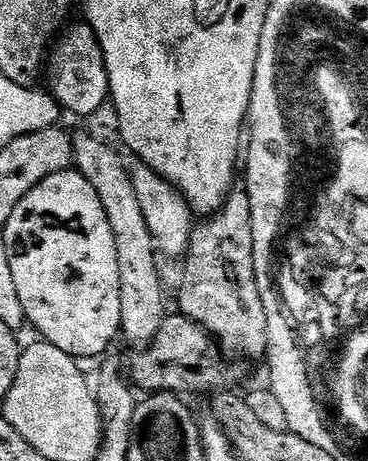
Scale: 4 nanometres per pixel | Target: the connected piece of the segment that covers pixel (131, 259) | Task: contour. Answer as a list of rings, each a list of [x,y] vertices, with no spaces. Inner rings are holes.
[[[86,133],[74,135],[75,168],[95,189],[100,203],[108,216],[116,243],[117,265],[120,274],[120,319],[121,334],[136,347],[150,344],[161,321],[165,317],[156,269],[156,248],[151,231],[144,220],[136,189],[132,186],[130,171],[125,167],[119,153],[108,144]]]

